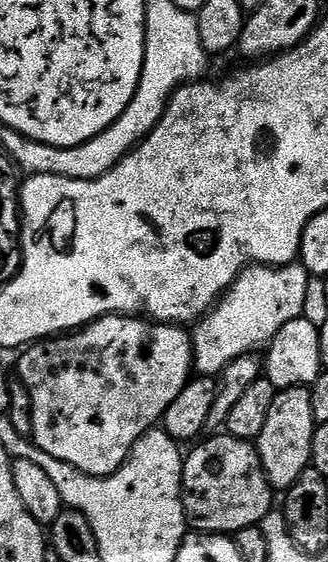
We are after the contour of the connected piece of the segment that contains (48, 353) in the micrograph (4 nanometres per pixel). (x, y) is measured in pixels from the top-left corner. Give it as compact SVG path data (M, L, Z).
M108 315L82 329L32 344L22 354L22 380L31 389L31 437L40 449L38 452L61 459L90 477L116 473L127 462L137 439L162 422L169 403L192 380L195 346L192 334L183 329L186 328L179 323L164 323L139 315Z

